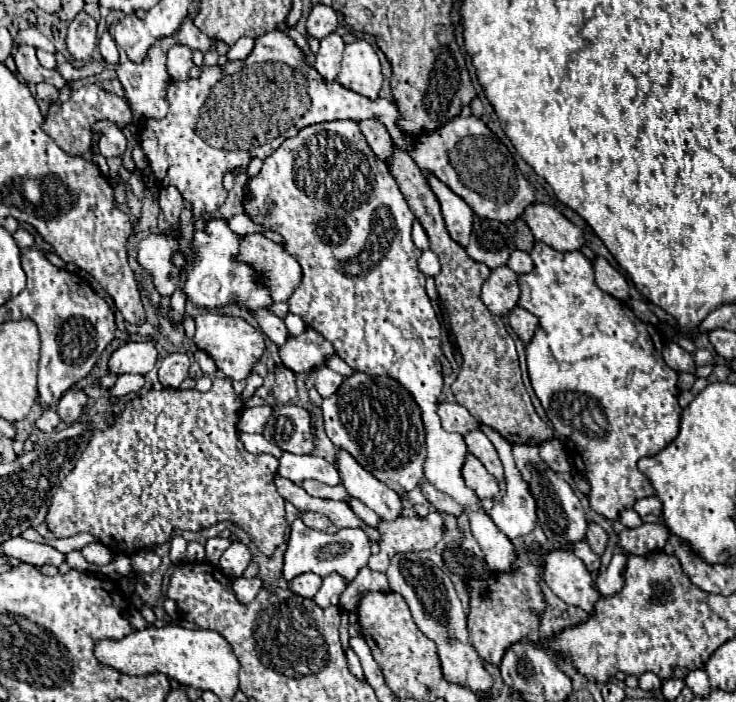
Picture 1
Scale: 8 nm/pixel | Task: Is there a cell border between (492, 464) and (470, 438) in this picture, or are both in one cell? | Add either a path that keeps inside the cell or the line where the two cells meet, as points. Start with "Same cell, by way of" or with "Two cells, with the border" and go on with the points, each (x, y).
Same cell, by way of (484, 452)

